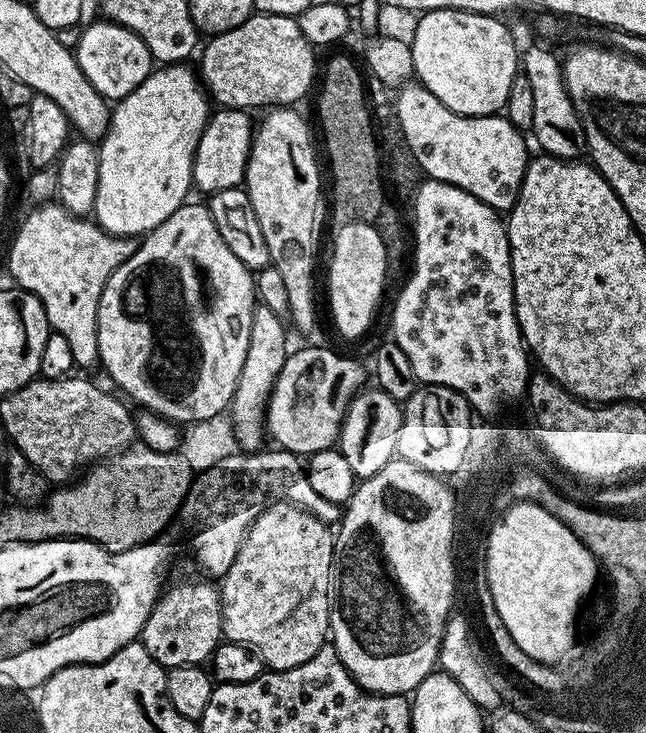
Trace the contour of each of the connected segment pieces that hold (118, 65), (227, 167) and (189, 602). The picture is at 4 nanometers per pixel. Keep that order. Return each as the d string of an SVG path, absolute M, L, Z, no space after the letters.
M100 18L97 24L81 31L74 55L82 74L90 80L90 86L109 102L119 102L129 96L154 71L150 50L139 34L107 18Z
M220 108L208 118L208 125L198 138L198 150L192 163L192 183L204 194L239 188L244 183L244 171L254 139L254 120L242 108Z
M184 580L169 592L167 589L157 600L150 618L146 618L146 626L140 631L139 639L145 650L165 670L187 664L203 665L211 661L212 651L222 642L220 589L215 583L204 580Z

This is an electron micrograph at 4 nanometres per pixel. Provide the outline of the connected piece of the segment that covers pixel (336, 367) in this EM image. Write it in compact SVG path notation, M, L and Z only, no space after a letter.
M300 348L293 351L276 379L266 411L266 428L279 447L307 458L333 447L340 439L340 427L349 403L365 387L366 368L328 348Z

